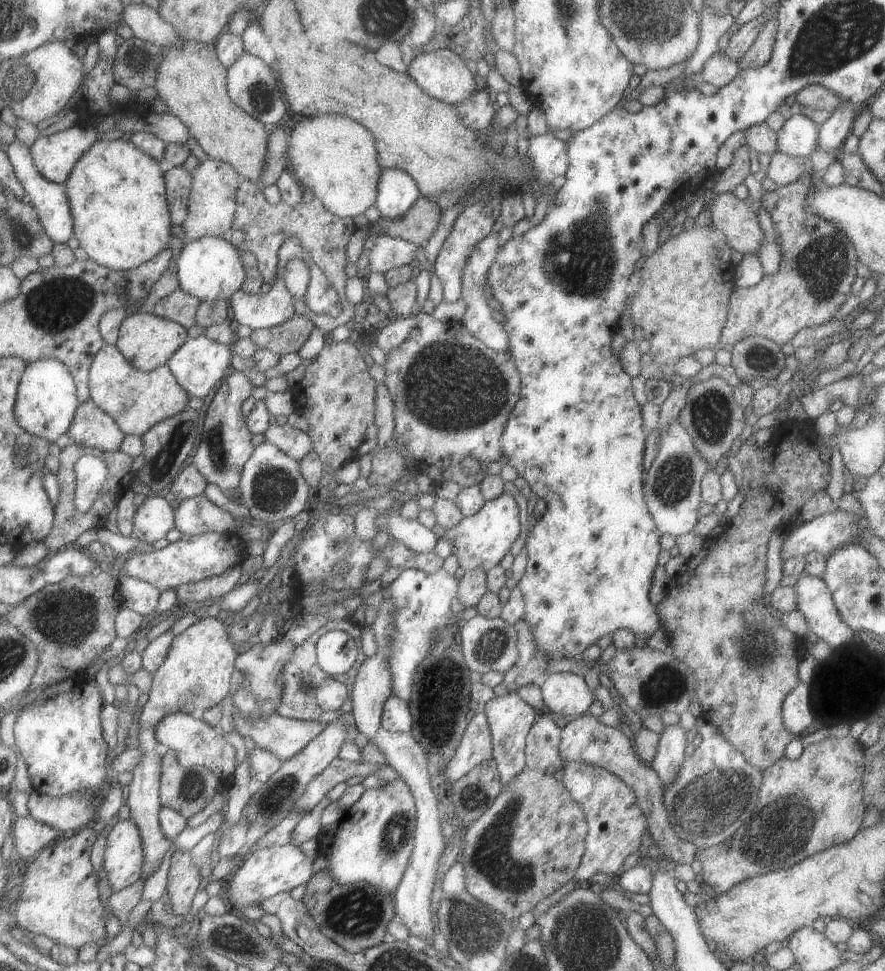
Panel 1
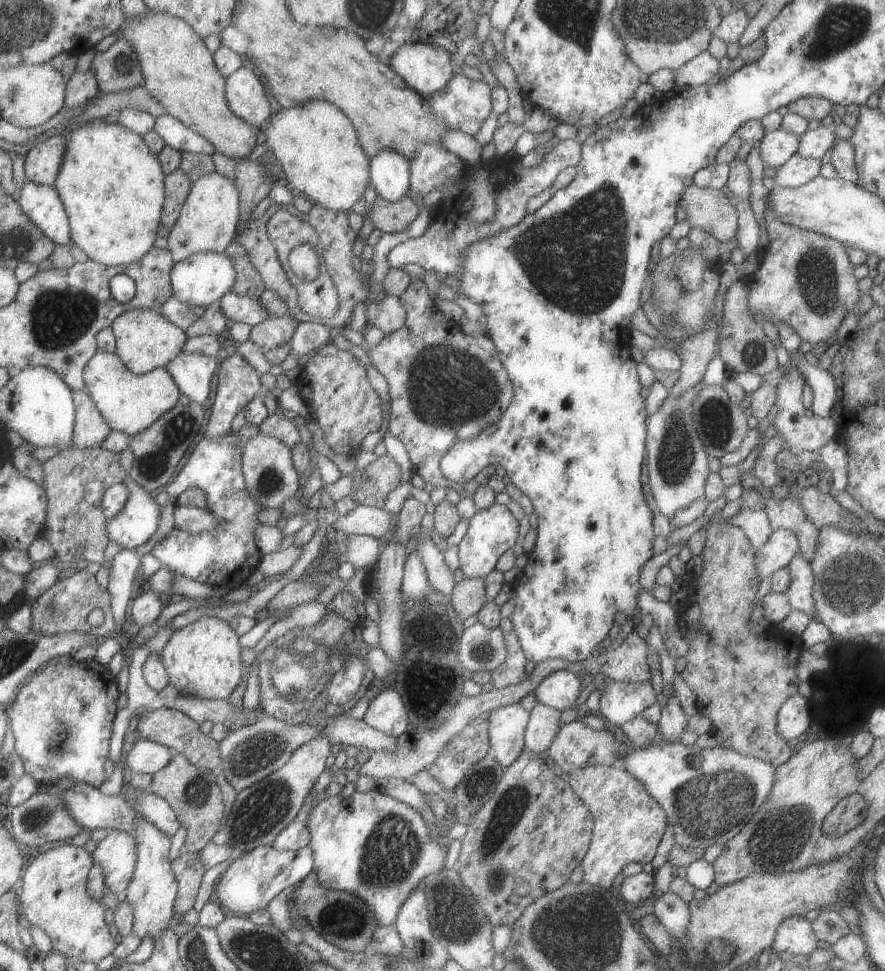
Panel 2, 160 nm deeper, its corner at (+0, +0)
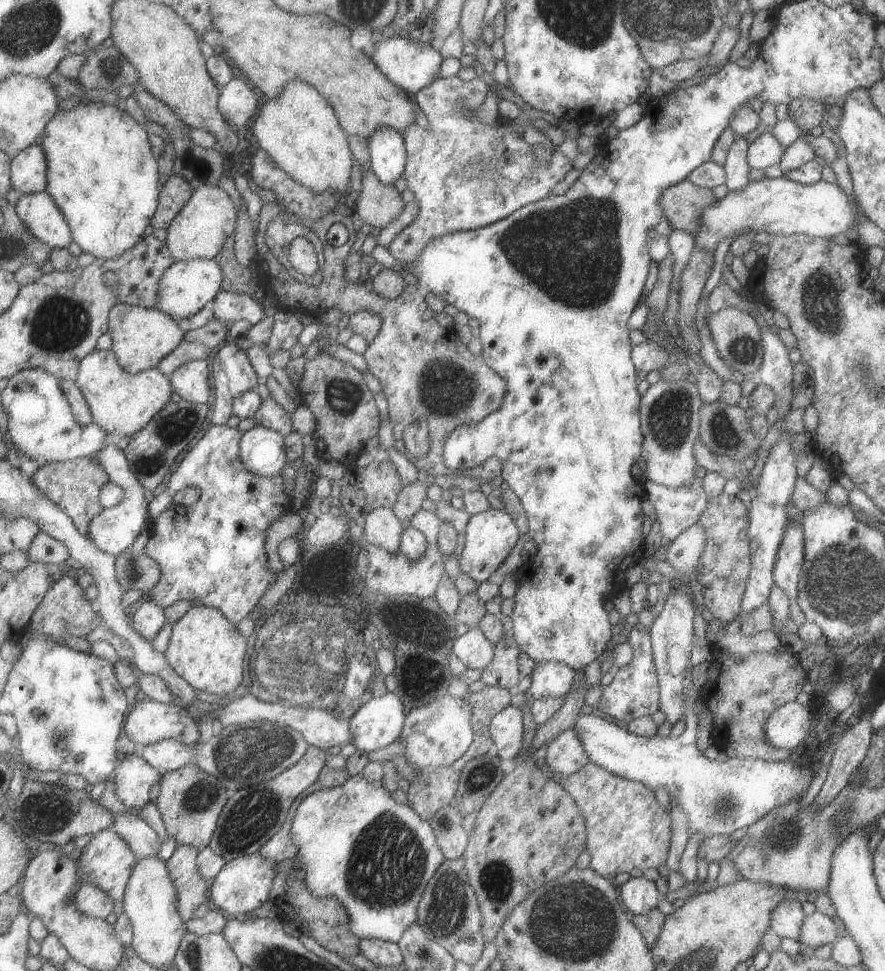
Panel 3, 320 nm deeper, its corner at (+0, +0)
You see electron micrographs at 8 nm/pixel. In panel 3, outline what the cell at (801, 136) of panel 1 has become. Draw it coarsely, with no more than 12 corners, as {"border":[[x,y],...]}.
{"border":[[765,130],[746,148],[749,169],[780,161],[784,150]]}

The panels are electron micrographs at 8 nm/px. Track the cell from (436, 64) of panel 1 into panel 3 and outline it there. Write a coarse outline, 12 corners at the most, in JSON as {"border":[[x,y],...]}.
{"border":[[393,37],[369,55],[410,95],[441,76],[431,42]]}

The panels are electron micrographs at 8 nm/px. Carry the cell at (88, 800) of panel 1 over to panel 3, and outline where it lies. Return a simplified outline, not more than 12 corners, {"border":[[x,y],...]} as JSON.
{"border":[[116,814],[112,828],[138,859],[159,854],[163,840],[139,814]]}

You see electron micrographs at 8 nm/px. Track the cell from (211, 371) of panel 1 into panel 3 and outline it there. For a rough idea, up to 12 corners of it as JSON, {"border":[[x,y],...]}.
{"border":[[209,362],[182,364],[174,390],[193,403],[211,400]]}

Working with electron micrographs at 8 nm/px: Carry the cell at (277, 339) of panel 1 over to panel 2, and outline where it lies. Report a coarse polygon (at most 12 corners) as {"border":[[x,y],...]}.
{"border":[[269,317],[252,330],[264,351],[291,342],[298,328],[293,317]]}

